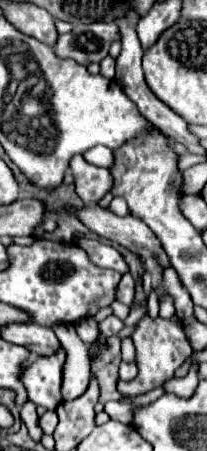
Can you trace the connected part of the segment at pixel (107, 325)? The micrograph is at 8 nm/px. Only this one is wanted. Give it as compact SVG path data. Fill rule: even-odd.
M107 316L107 318L99 324L99 330L101 330L105 336L115 336L121 328L123 328L123 322L121 322L117 316Z

